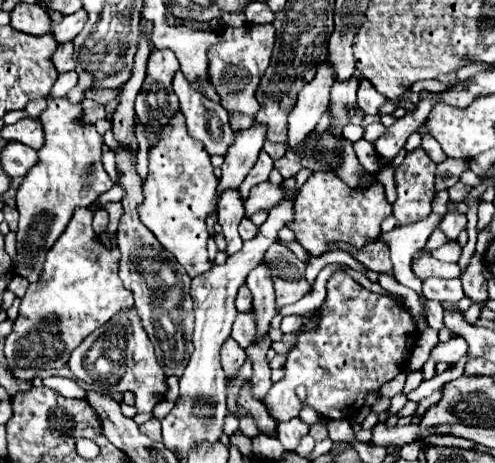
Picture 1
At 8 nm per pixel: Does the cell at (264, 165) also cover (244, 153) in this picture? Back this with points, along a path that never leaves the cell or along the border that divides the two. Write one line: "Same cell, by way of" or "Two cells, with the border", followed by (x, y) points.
Two cells, with the border (239, 190), (246, 175), (256, 164), (260, 151), (263, 151)

